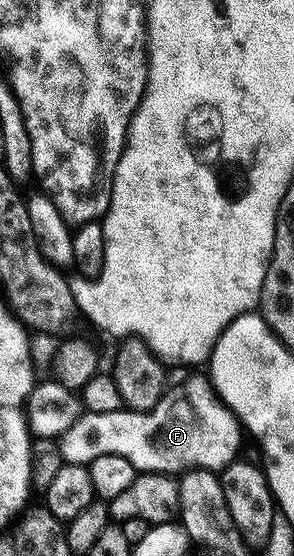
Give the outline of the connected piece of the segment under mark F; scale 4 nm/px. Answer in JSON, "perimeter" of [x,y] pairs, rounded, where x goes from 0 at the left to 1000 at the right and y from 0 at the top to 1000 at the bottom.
{"perimeter":[[[653,680],[622,692],[626,727],[639,734],[514,734],[507,741],[412,737],[374,745],[289,739],[265,759],[201,786],[221,829],[296,838],[347,817],[432,824],[483,849],[622,853],[663,842],[745,851],[806,826],[823,772],[789,741],[738,716],[704,682]]]}

